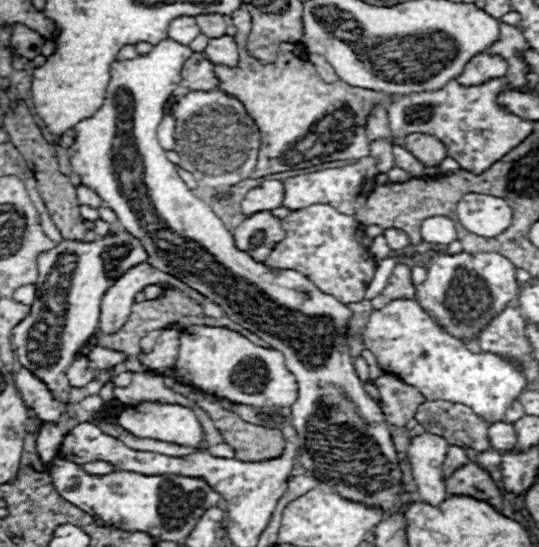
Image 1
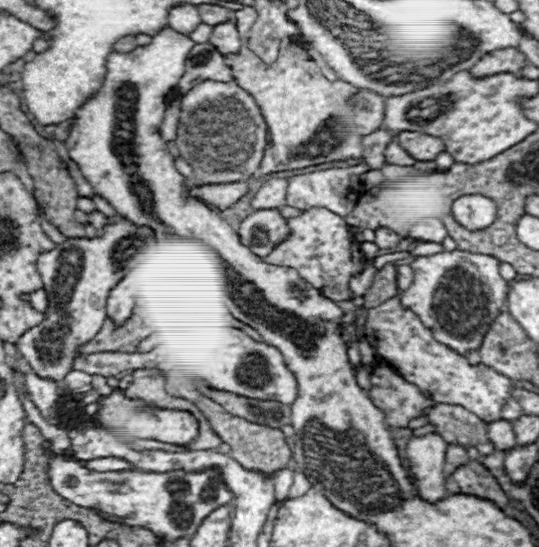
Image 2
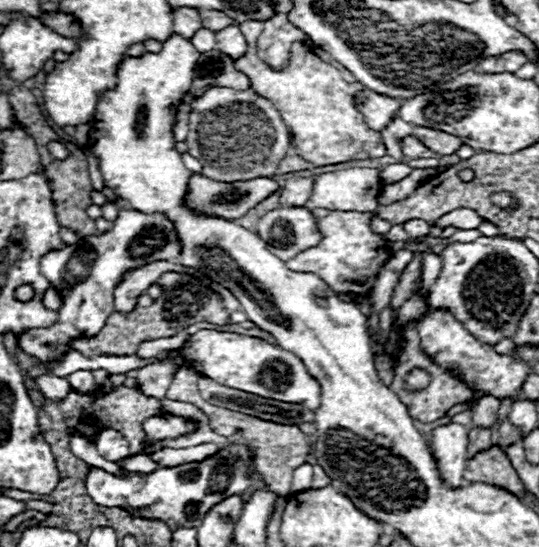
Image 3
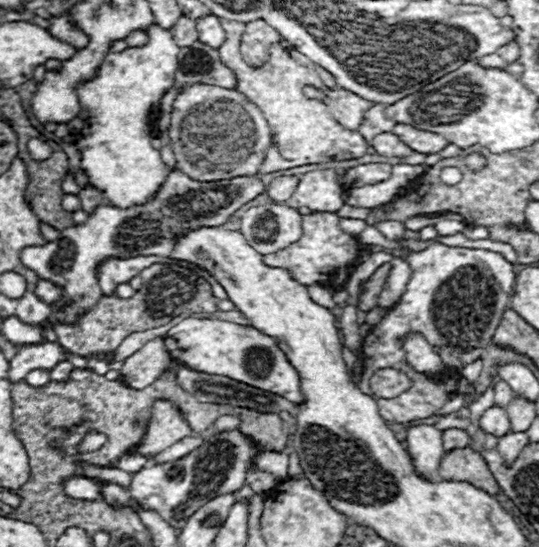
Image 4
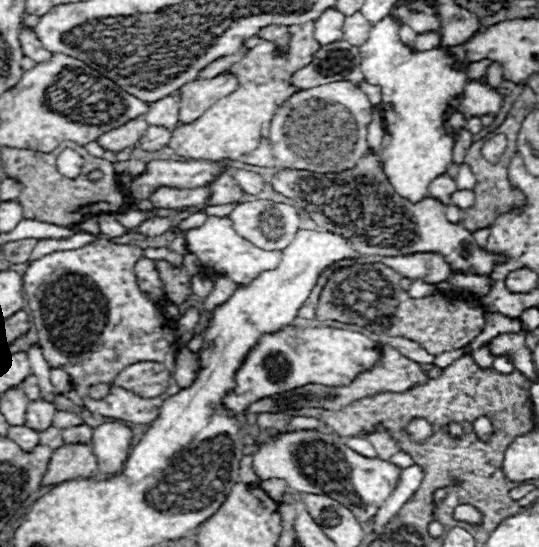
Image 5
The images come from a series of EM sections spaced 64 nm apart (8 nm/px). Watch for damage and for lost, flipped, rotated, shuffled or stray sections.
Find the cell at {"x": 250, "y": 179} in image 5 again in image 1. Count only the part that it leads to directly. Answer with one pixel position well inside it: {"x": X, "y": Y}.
{"x": 269, "y": 197}

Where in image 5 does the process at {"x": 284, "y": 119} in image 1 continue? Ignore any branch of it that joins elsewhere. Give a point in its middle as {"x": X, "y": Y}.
{"x": 230, "y": 131}

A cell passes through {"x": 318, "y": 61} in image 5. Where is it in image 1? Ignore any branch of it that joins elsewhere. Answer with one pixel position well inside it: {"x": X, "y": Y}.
{"x": 199, "y": 73}

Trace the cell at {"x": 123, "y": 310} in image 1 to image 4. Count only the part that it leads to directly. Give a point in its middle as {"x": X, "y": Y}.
{"x": 113, "y": 273}

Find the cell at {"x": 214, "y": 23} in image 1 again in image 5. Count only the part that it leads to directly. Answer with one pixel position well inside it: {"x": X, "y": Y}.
{"x": 353, "y": 0}

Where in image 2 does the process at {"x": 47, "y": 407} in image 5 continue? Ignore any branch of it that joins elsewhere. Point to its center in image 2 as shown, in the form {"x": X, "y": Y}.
{"x": 502, "y": 434}

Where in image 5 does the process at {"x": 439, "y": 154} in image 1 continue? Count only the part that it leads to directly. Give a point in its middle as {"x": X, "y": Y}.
{"x": 126, "y": 136}

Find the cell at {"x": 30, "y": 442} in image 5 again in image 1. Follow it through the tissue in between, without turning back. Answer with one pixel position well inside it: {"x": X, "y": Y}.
{"x": 520, "y": 469}

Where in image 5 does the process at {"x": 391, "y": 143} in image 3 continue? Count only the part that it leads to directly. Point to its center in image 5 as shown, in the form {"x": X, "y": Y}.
{"x": 164, "y": 113}

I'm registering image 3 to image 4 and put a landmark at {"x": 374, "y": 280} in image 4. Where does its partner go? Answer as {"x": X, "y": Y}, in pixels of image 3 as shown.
{"x": 400, "y": 274}

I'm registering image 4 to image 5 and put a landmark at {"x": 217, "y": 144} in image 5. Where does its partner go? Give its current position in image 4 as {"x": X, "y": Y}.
{"x": 320, "y": 146}

